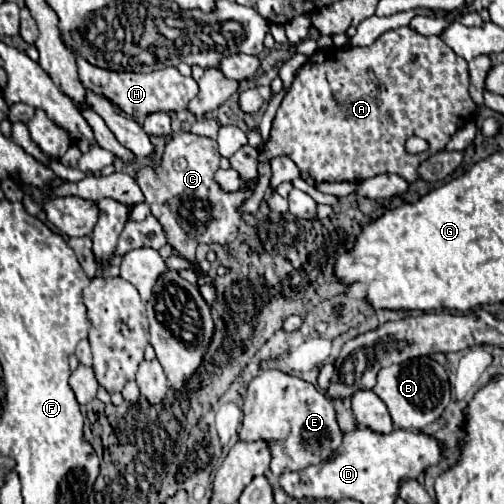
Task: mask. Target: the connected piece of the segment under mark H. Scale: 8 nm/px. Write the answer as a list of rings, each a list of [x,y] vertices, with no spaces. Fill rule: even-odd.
[[[76,58],[76,60],[78,60],[80,82],[86,88],[90,88],[90,90],[110,98],[126,116],[132,116],[132,118],[148,116],[152,112],[176,112],[176,110],[184,110],[188,106],[188,102],[198,92],[198,84],[194,82],[194,78],[182,76],[178,72],[178,68],[174,68],[174,66],[168,66],[168,68],[150,72],[150,74],[134,74],[134,72],[112,72],[112,70],[96,68],[96,66],[88,64],[82,58]]]

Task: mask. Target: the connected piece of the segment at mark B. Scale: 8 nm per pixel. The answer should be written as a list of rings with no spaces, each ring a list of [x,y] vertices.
[[[428,356],[382,368],[372,392],[386,404],[394,428],[402,430],[422,430],[424,426],[436,422],[450,402],[450,384],[446,370]]]

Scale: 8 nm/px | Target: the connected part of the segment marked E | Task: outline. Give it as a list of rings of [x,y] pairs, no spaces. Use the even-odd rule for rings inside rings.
[[[264,370],[248,382],[244,398],[244,420],[240,440],[270,440],[272,464],[270,470],[280,476],[286,470],[302,470],[310,464],[324,462],[342,444],[342,432],[336,424],[332,402],[306,380],[282,370]]]

